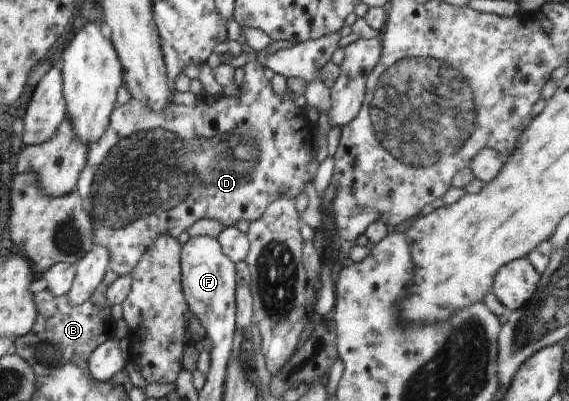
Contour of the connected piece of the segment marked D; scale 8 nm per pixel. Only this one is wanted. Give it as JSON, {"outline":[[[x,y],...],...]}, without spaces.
{"outline":[[[248,61],[243,69],[244,79],[238,87],[239,94],[233,97],[223,95],[210,104],[205,99],[198,106],[172,102],[161,113],[155,113],[131,98],[126,104],[115,107],[108,128],[98,142],[89,146],[86,164],[75,188],[82,200],[90,198],[94,172],[120,142],[120,134],[164,128],[178,134],[186,146],[193,148],[186,160],[192,164],[194,180],[179,205],[170,210],[158,209],[124,228],[95,223],[91,239],[94,245],[104,245],[108,250],[108,270],[116,272],[119,277],[131,274],[141,256],[160,235],[177,239],[179,233],[198,219],[219,220],[226,227],[236,225],[238,220],[254,222],[271,202],[282,197],[294,199],[303,192],[306,184],[313,182],[315,176],[308,173],[308,166],[316,161],[311,129],[313,117],[304,108],[296,106],[287,93],[279,95],[274,92],[271,82],[264,77],[263,65]]]}

